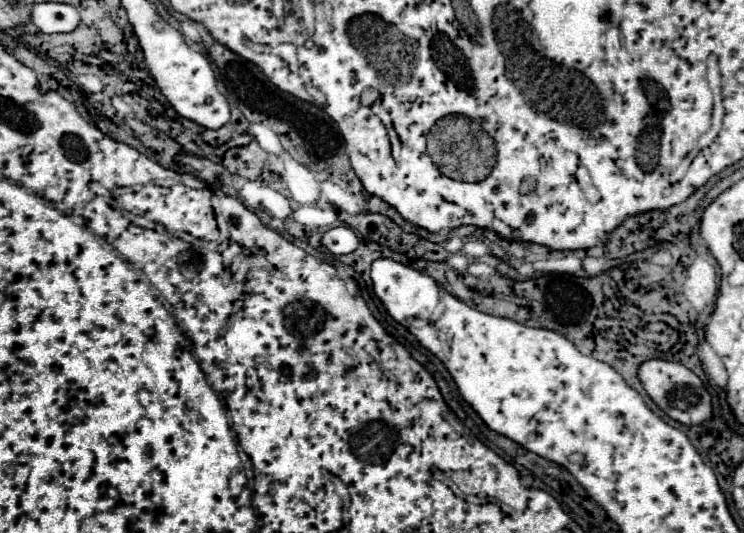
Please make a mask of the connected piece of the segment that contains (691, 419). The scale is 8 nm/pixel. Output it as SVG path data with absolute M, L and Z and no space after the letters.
M656 358L656 360L648 360L646 364L642 364L642 368L638 370L638 378L640 378L644 390L648 392L648 396L672 420L676 420L684 426L698 426L712 418L712 396L706 390L706 386L702 384L702 380L686 366L682 366L678 362L668 362L668 360Z

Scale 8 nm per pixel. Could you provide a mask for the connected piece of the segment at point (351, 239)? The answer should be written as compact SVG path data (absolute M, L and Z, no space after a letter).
M338 226L338 228L330 228L324 236L322 236L322 244L328 248L328 251L334 255L345 255L352 253L360 243L357 235L346 228L346 226Z

